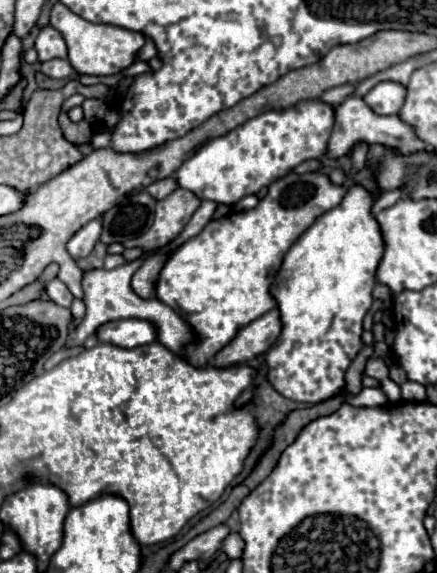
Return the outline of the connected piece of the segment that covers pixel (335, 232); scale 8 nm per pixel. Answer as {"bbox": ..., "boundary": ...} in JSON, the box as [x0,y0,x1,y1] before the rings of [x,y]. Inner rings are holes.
{"bbox":[266,187,384,405],"boundary":[[[352,187],[338,207],[318,217],[288,249],[270,287],[280,311],[282,333],[266,353],[266,377],[288,399],[314,405],[340,393],[348,365],[364,347],[362,321],[372,305],[374,275],[384,249],[370,207],[370,193]]]}

